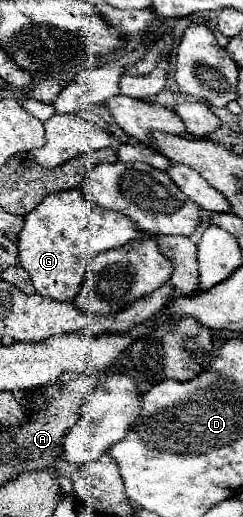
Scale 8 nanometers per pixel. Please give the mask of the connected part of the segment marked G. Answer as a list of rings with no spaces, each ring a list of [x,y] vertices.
[[[65,190],[45,198],[33,212],[27,214],[17,238],[19,264],[29,272],[37,294],[53,300],[73,300],[79,290],[79,272],[89,262],[107,250],[121,248],[131,240],[141,240],[145,232],[133,226],[131,218],[121,212],[109,212],[85,200],[81,190]]]

